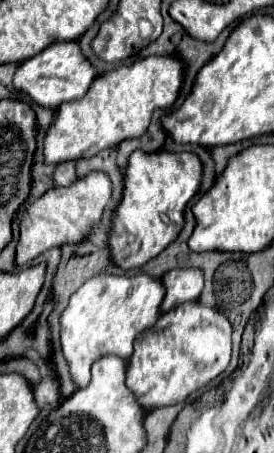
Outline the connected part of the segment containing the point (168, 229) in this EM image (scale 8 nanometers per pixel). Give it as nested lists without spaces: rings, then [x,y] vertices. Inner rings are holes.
[[[143,152],[131,154],[125,170],[123,200],[115,210],[111,230],[111,260],[123,270],[143,266],[163,252],[183,228],[183,210],[197,194],[203,178],[203,164],[193,152]]]

